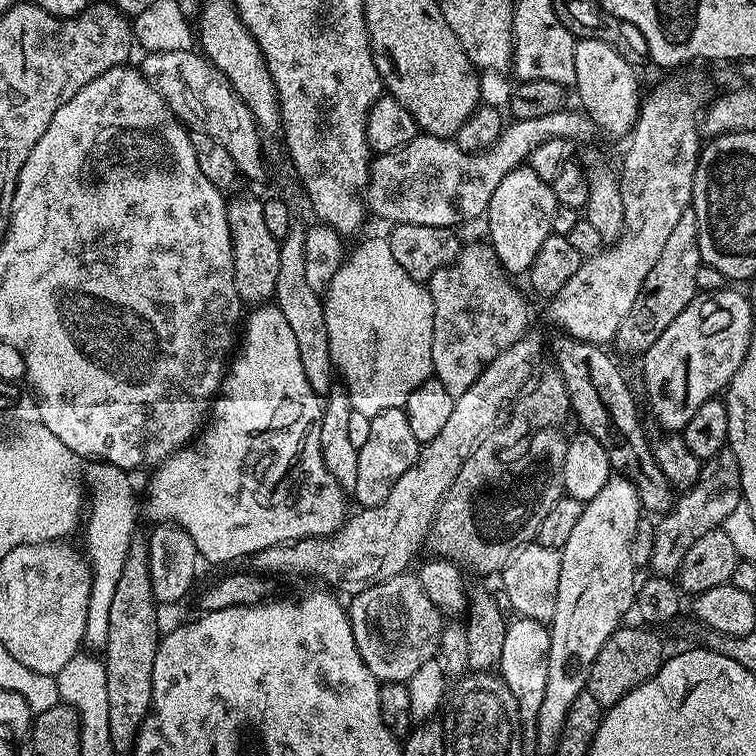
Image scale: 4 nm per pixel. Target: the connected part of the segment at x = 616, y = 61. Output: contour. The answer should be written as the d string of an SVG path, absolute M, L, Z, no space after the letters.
M577 39L574 50L574 92L580 95L579 107L592 119L593 125L608 136L627 137L640 117L640 84L636 81L637 69L622 58L606 42Z

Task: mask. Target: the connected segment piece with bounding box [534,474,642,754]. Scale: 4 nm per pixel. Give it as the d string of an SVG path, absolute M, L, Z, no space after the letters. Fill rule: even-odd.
M614 474L594 494L594 498L586 501L582 510L582 518L574 525L566 546L559 549L558 563L558 594L554 602L554 618L550 622L550 654L548 655L548 669L546 670L546 694L542 697L542 706L538 710L536 719L535 747L538 746L548 754L555 753L556 743L562 734L562 726L566 722L566 714L570 714L570 706L588 686L590 666L594 666L594 658L598 658L598 650L606 646L606 638L614 634L621 627L627 612L633 611L636 603L636 589L638 575L636 564L632 561L632 543L636 540L636 531L640 528L642 509L638 490L627 476Z

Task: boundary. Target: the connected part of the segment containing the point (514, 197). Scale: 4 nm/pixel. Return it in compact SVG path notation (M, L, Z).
M531 166L510 170L510 174L506 174L502 182L498 182L498 190L494 190L494 198L490 198L486 213L487 239L505 272L524 274L532 267L532 263L538 258L538 252L542 250L542 242L553 235L552 223L557 207L551 183L540 178Z

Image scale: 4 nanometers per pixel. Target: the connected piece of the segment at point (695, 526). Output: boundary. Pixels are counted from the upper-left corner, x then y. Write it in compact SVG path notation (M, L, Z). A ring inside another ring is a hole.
M731 458L724 459L719 461L719 463L721 462L720 468L715 468L715 463L705 463L700 469L698 482L694 482L692 488L681 491L675 497L672 509L659 517L660 525L657 526L656 533L652 536L651 571L655 575L675 577L682 566L682 558L686 558L686 550L690 550L690 546L694 546L694 542L698 542L698 538L702 538L702 534L710 534L710 530L723 526L726 518L730 518L730 513L741 504L740 471L735 460Z

